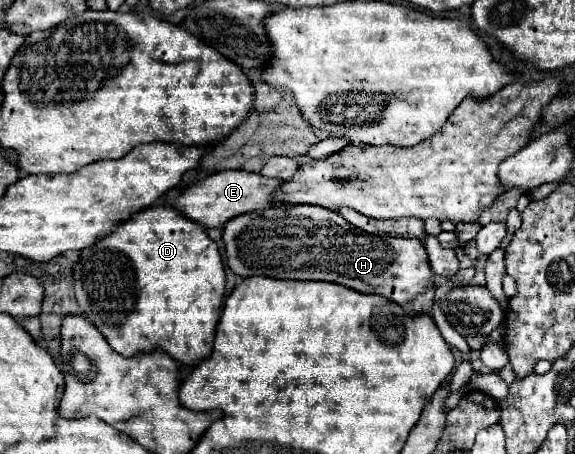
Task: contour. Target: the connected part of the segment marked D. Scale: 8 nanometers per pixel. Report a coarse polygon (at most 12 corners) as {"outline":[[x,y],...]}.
{"outline":[[148,207],[82,249],[84,317],[124,355],[212,353],[226,273]]}

